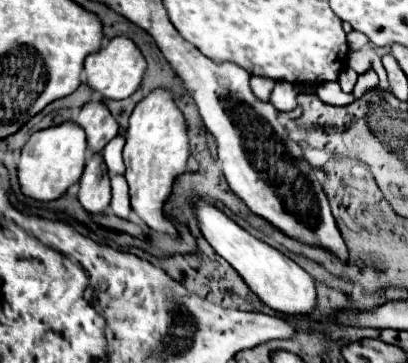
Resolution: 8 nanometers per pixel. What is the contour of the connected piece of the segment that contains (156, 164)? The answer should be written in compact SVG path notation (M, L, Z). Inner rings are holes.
M155 88L143 100L137 102L129 116L129 128L125 130L125 178L129 184L131 208L135 214L157 232L175 234L175 224L163 210L163 202L171 192L173 180L185 172L189 158L189 136L183 112L177 108L171 90Z

